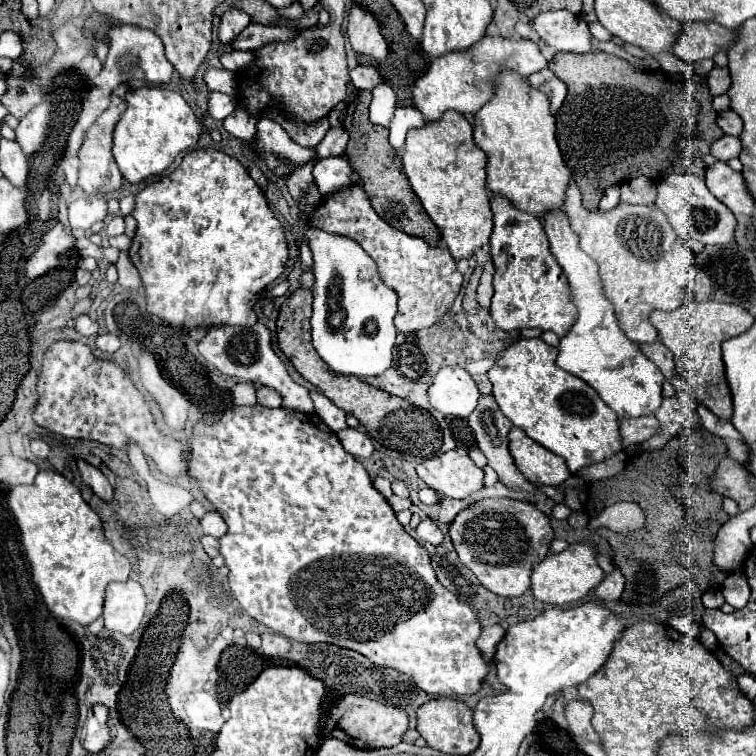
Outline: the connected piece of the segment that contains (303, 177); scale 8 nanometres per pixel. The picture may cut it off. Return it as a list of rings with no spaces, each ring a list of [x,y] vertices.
[[[306,162],[302,166],[296,166],[290,172],[290,178],[284,178],[286,180],[286,186],[288,186],[288,192],[290,192],[290,196],[296,202],[300,202],[300,198],[306,194],[306,190],[310,190],[310,186],[314,184],[312,168],[314,168],[314,164],[312,162]]]

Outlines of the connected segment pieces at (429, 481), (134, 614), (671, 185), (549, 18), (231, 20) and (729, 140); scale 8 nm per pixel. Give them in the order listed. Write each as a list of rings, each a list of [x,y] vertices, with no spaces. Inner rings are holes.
[[[458,450],[432,456],[416,466],[418,476],[426,486],[448,498],[466,498],[484,486],[484,472]]]
[[[110,582],[104,596],[104,626],[112,632],[134,634],[146,612],[146,596],[138,582]]]
[[[670,174],[658,184],[656,204],[668,216],[668,222],[682,240],[694,238],[700,240],[702,244],[728,244],[734,240],[736,230],[734,214],[714,194],[710,194],[706,182],[698,176]]]
[[[568,10],[540,12],[532,20],[532,28],[548,46],[560,52],[588,52],[592,50],[594,36],[588,24]]]
[[[228,10],[228,12],[222,16],[220,28],[218,28],[220,44],[232,42],[248,24],[250,24],[248,14],[242,14],[242,10]]]
[[[722,136],[722,138],[718,138],[712,146],[710,146],[710,154],[716,158],[716,160],[722,160],[722,162],[726,162],[726,160],[730,160],[730,158],[738,158],[738,154],[740,154],[740,150],[742,150],[742,146],[740,146],[742,142],[736,138],[736,136]]]

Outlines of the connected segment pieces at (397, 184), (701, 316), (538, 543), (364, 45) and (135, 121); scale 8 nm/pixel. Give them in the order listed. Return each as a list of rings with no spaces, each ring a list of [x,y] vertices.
[[[360,90],[358,98],[354,102],[350,102],[346,108],[346,118],[342,122],[342,128],[350,134],[350,140],[346,146],[346,158],[350,160],[350,166],[354,168],[354,172],[358,172],[362,188],[370,196],[370,202],[372,202],[372,208],[376,210],[376,214],[380,214],[390,226],[394,226],[406,234],[412,234],[412,236],[422,236],[428,244],[438,246],[440,232],[436,230],[434,222],[428,218],[418,196],[414,194],[414,190],[404,174],[400,156],[388,144],[388,130],[384,126],[372,124],[368,118],[370,100],[372,100],[370,92]]]
[[[686,300],[680,308],[672,312],[654,310],[650,314],[650,322],[658,330],[658,338],[672,350],[676,370],[692,388],[696,400],[704,404],[710,412],[714,412],[718,418],[730,420],[732,398],[724,376],[720,344],[724,342],[724,338],[732,338],[746,332],[752,326],[754,318],[736,304],[724,304],[718,300],[704,300],[704,302]]]
[[[488,498],[462,510],[450,524],[450,538],[460,562],[474,572],[484,588],[512,598],[522,596],[530,588],[532,570],[548,556],[554,538],[550,520],[544,512],[528,502],[510,498]]]
[[[352,6],[348,10],[348,40],[352,48],[360,54],[366,54],[378,60],[386,58],[388,54],[388,44],[380,32],[378,20],[360,6]]]
[[[158,86],[134,88],[126,94],[126,102],[128,108],[114,130],[112,152],[122,176],[128,182],[138,184],[150,176],[162,174],[182,150],[196,146],[202,134],[202,124],[196,120],[188,102],[172,90],[164,90]]]

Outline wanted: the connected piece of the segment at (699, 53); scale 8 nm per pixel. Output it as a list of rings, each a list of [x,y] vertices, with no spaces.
[[[686,22],[682,24],[682,34],[672,46],[672,52],[684,62],[694,64],[702,58],[714,58],[720,48],[728,48],[736,32],[724,30],[716,22]]]

